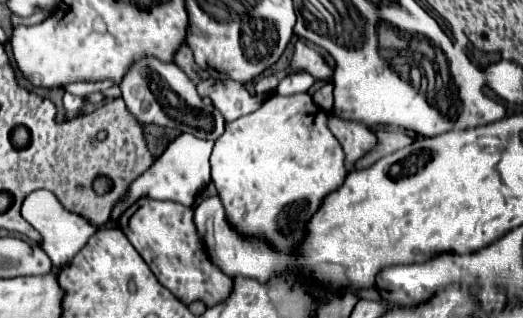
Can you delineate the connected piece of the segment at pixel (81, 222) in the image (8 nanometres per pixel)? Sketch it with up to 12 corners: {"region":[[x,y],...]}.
{"region":[[34,191],[22,217],[40,231],[54,267],[66,267],[92,225],[50,191]]}

